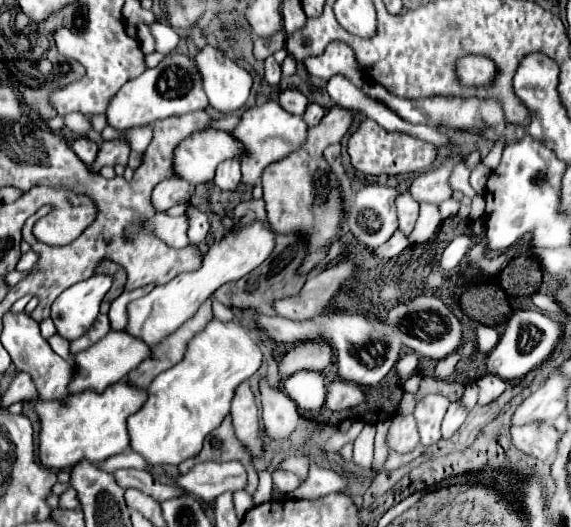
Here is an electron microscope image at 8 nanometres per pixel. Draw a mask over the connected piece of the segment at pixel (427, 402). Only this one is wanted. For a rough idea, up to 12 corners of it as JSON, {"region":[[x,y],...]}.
{"region":[[427,395],[413,415],[423,445],[441,439],[441,423],[451,401]]}

